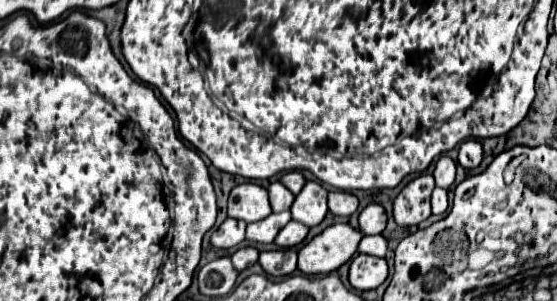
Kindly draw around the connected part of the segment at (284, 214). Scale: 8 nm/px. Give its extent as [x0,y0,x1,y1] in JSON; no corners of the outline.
[245,211,291,243]

